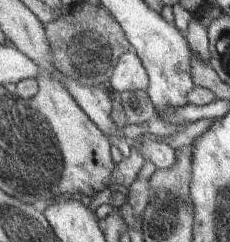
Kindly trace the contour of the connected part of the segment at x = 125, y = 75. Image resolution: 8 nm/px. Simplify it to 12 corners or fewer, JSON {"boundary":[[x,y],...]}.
{"boundary":[[133,50],[110,76],[114,93],[148,90],[148,76]]}

